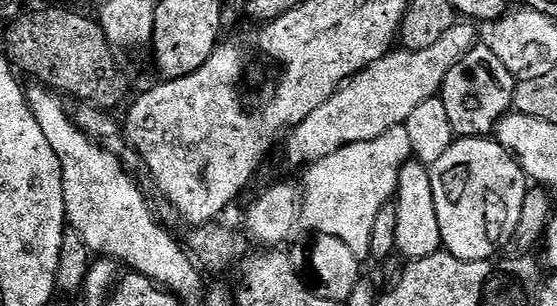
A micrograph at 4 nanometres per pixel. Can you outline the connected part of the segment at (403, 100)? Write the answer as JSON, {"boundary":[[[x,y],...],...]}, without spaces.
{"boundary":[[[458,23],[432,47],[423,47],[423,51],[398,48],[349,78],[327,103],[323,103],[323,107],[319,107],[319,111],[311,111],[311,115],[288,134],[289,146],[285,153],[290,163],[308,167],[314,161],[327,159],[327,155],[339,151],[339,147],[375,139],[391,127],[404,125],[415,107],[440,94],[447,71],[478,44],[477,29],[473,23]]]}

